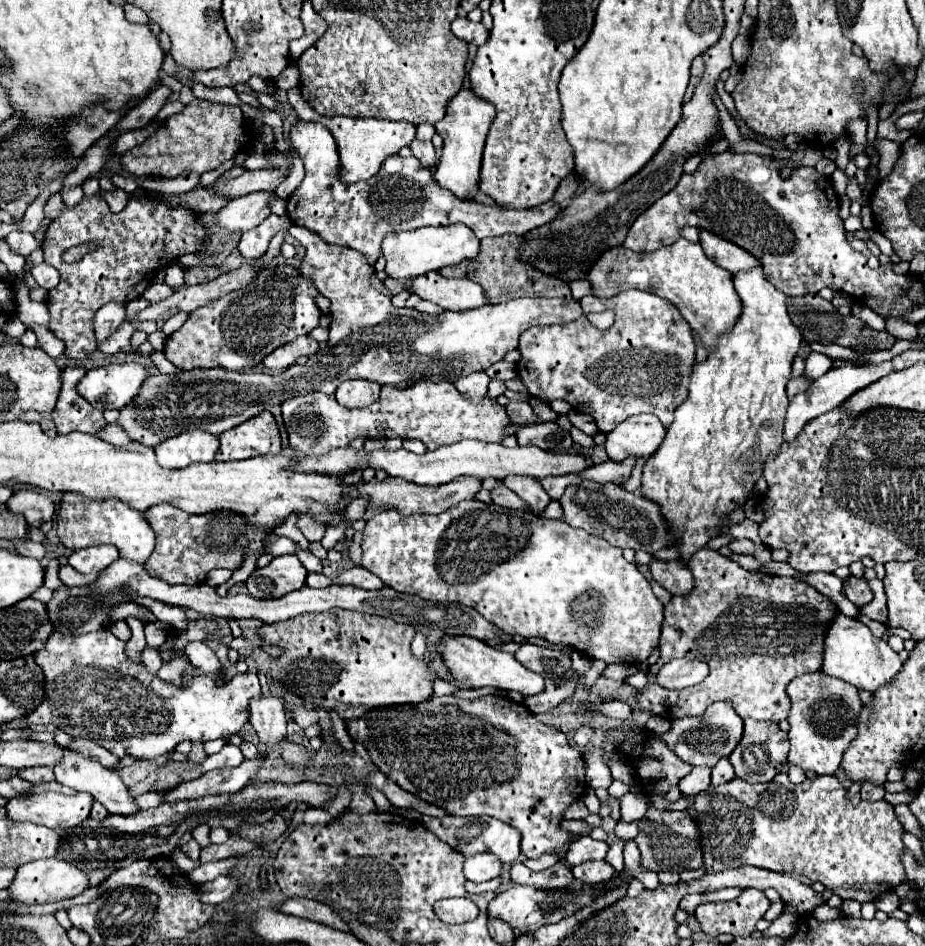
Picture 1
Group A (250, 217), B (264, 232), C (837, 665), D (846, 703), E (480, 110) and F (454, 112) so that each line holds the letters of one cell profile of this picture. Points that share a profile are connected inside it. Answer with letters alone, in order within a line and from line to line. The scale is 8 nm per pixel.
A
B
C
D
E F

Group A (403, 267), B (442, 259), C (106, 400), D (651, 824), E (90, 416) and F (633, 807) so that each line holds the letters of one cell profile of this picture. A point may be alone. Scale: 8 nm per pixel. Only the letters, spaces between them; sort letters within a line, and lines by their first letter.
A B
C
D
E
F

